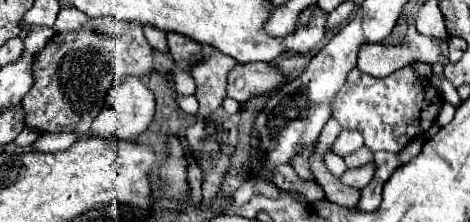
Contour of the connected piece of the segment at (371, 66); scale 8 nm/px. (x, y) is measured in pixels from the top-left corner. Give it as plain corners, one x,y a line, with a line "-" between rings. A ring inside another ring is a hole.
410,26
402,44
396,44
396,46
366,44
362,46
358,54
358,70
374,78
382,78
414,62
446,64
446,56
444,56
446,42
448,42
448,36
428,38
428,36
418,34
416,28

